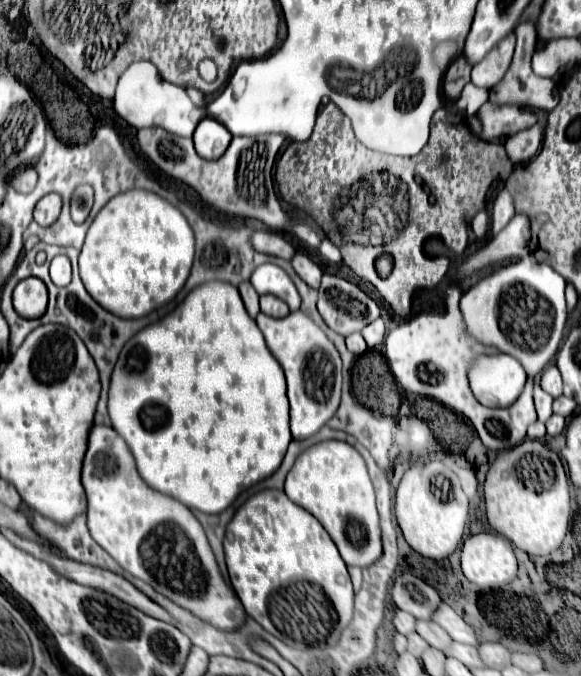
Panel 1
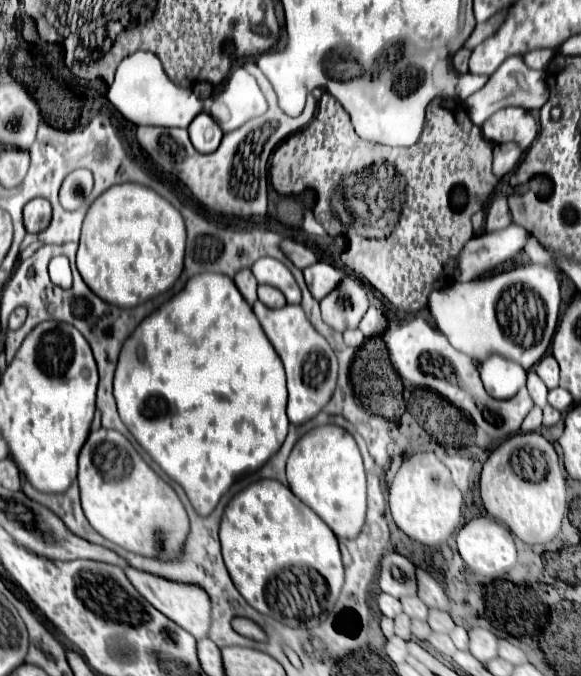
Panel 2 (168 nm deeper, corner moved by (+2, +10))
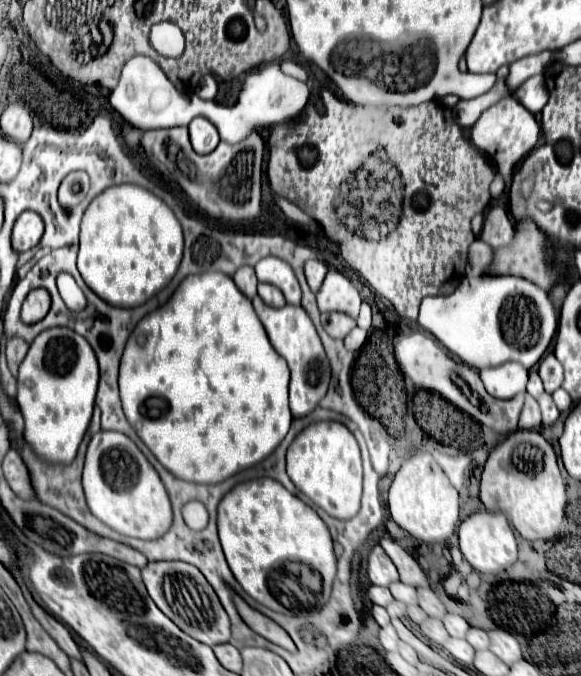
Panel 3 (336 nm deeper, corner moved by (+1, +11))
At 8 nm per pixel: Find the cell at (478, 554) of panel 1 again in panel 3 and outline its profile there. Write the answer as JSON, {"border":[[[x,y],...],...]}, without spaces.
{"border":[[[476,512],[476,514],[468,516],[460,524],[458,536],[460,536],[460,550],[476,572],[494,574],[516,562],[516,536],[502,512],[494,512],[494,514],[492,512]]]}

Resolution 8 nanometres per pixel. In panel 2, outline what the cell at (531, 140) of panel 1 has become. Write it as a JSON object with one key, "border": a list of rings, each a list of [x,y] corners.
{"border":[[[501,143],[495,147],[495,159],[493,159],[493,173],[497,177],[505,177],[509,171],[513,171],[523,155],[523,149],[515,143]]]}

